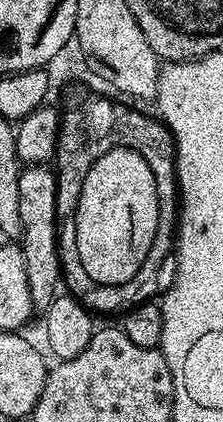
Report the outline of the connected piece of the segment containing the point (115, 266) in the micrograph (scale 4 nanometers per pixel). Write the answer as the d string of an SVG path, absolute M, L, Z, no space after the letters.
M113 148L98 157L85 173L81 197L73 216L78 256L85 270L101 285L121 285L140 269L155 240L158 197L153 169L131 148Z

